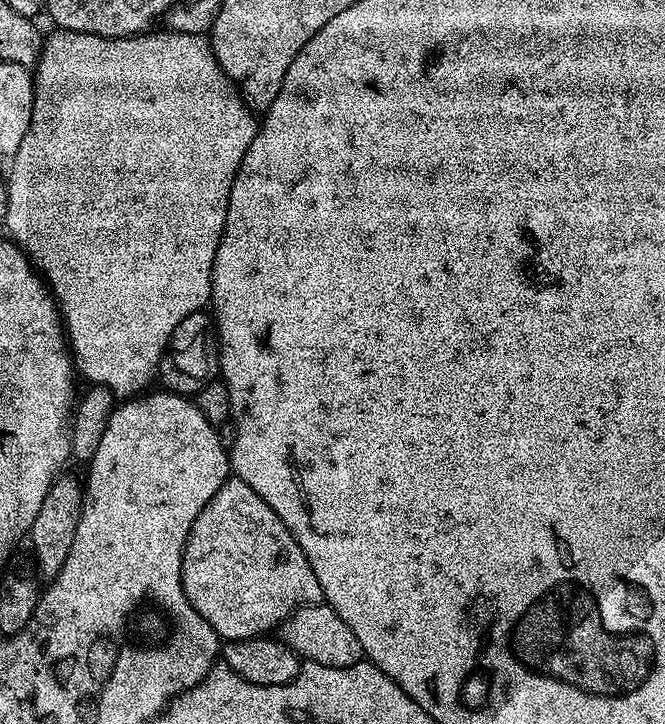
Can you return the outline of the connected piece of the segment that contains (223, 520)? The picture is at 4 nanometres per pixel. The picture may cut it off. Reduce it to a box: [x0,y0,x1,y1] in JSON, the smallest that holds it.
[180,478,324,642]

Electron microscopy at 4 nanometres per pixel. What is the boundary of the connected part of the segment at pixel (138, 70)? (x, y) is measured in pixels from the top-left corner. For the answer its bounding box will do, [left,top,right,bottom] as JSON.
[3,31,258,398]

